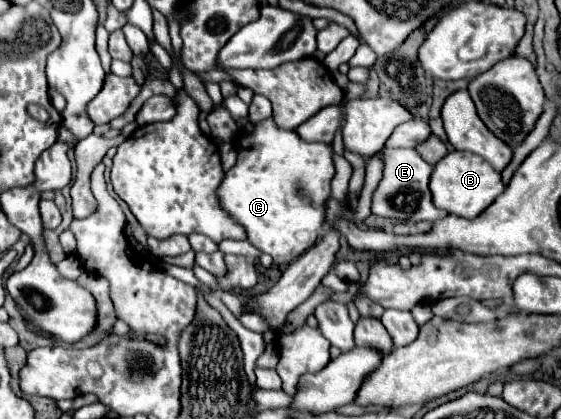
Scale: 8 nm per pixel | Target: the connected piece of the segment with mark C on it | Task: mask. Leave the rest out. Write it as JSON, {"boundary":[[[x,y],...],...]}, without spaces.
{"boundary":[[[271,118],[255,124],[255,132],[241,138],[241,148],[243,152],[237,152],[237,164],[225,174],[225,180],[219,186],[217,194],[221,206],[233,220],[245,226],[249,242],[255,248],[269,254],[277,266],[289,266],[317,242],[319,230],[325,224],[325,202],[331,198],[331,180],[335,176],[333,150],[323,142],[303,142],[295,130],[281,130]]]}

